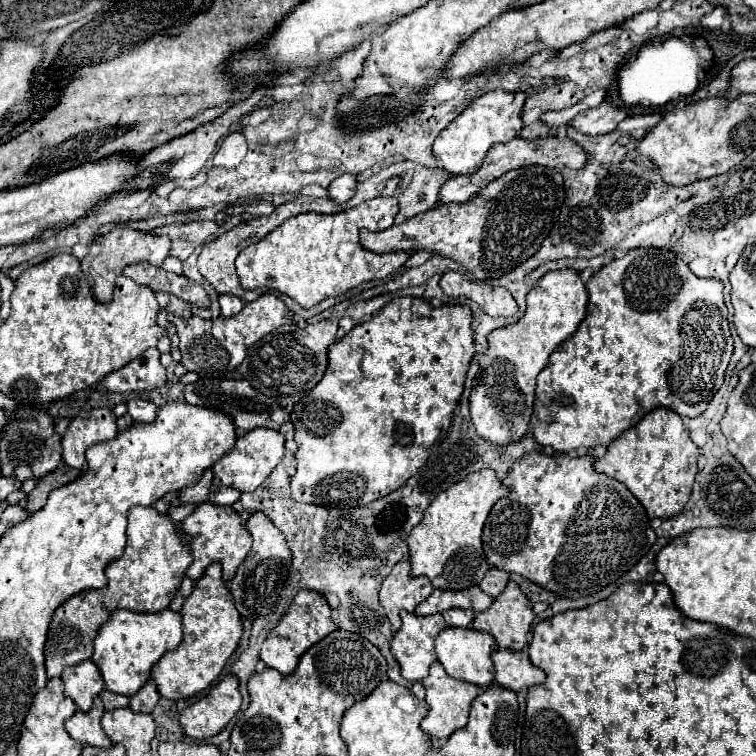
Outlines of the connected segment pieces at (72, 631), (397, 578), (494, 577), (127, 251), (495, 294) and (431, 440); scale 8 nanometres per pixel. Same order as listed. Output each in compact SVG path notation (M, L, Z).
M133 506L129 510L127 526L127 548L121 558L113 560L105 569L108 583L101 590L87 590L53 614L49 626L49 638L45 644L45 666L47 676L55 678L67 666L75 666L83 660L89 660L93 654L93 640L99 628L109 622L109 616L115 610L135 610L135 612L161 612L165 610L175 592L185 578L185 570L191 564L191 552L181 544L177 536L177 526L153 506Z
M407 560L397 562L379 590L379 598L383 600L381 606L385 608L385 614L391 622L391 630L397 632L401 628L401 610L413 612L421 602L425 602L427 596L431 596L431 592L433 586L425 576L409 576Z
M489 568L489 572L487 572L487 574L483 576L483 580L479 582L479 586L481 586L481 590L483 590L485 594L489 594L489 596L495 598L495 596L505 588L507 582L509 582L509 574L507 574L507 572Z
M115 228L109 234L97 236L91 244L89 254L81 260L81 268L87 280L93 286L93 292L99 302L111 302L115 290L115 278L123 274L123 268L133 262L149 262L153 266L161 266L163 260L169 256L169 238L167 236L153 236L147 232L139 232L133 228Z
M447 272L441 276L439 286L449 296L469 296L475 300L489 316L515 316L517 314L517 302L505 288L491 288L481 282L469 282L465 278L459 278L459 282L453 282L453 272Z
M395 298L387 306L383 306L377 314L373 314L367 322L357 324L351 332L347 332L339 342L329 346L329 366L325 370L325 376L321 382L299 402L295 404L291 412L291 422L295 426L295 442L297 442L297 472L291 478L291 498L305 504L317 504L325 508L355 508L355 506L367 506L377 498L383 498L391 492L395 492L399 486L403 486L429 458L429 448L435 444L439 434L449 428L453 410L457 408L457 402L463 394L465 376L469 370L469 362L475 354L473 344L473 330L471 330L471 310L461 304L445 304L445 306L431 306L423 298Z

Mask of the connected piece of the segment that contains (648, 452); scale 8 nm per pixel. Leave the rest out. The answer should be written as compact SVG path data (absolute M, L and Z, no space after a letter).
M659 408L613 440L605 456L595 462L595 470L623 482L651 518L671 518L683 510L689 498L697 474L697 458L699 448L691 442L681 416Z

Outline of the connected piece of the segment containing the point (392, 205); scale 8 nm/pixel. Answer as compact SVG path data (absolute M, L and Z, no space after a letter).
M373 198L357 208L349 208L341 214L299 214L263 240L247 246L237 256L237 276L245 290L253 288L271 288L279 294L285 294L297 300L303 308L311 308L329 296L345 294L347 290L369 282L381 280L397 272L403 262L409 258L408 252L389 252L373 254L359 244L359 230L385 230L393 224L395 214L399 212L397 200L393 198Z

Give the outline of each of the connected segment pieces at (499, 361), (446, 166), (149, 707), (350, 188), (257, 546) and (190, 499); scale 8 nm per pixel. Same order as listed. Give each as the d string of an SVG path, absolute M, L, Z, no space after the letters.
M571 268L553 270L553 272L547 272L537 282L537 286L527 294L527 310L525 310L523 318L519 318L511 326L497 328L487 336L489 348L479 360L481 372L477 374L475 388L469 396L471 420L481 438L485 438L493 444L505 446L509 442L519 440L521 436L525 436L529 432L529 420L533 414L533 400L535 400L535 378L545 368L549 354L561 344L561 340L569 338L577 330L577 326L585 318L585 312L587 312L587 288L585 288L583 280L579 278L579 272L571 270Z
M493 90L487 92L479 98L475 98L433 142L433 156L445 172L453 176L469 176L477 172L483 164L483 158L489 150L491 144L497 142L509 142L519 136L519 130L523 128L521 122L521 108L525 102L523 92L503 92L503 90Z
M149 678L147 684L141 688L141 692L137 692L137 694L131 698L129 708L131 708L133 712L153 712L153 708L157 706L157 702L159 702L159 692L157 692L155 682Z
M345 174L337 180L333 180L333 184L329 184L329 198L335 202L335 204L345 204L353 198L353 192L355 192L355 186L357 186L357 180L353 174Z
M253 512L245 526L253 536L253 546L247 558L237 568L235 578L229 582L229 590L239 614L243 618L255 620L257 616L269 614L271 608L277 604L279 594L291 570L291 550L285 536L279 532L279 528L273 522L269 522L269 518L263 512Z
M205 470L203 476L201 476L201 480L197 484L179 490L179 500L183 504L203 504L203 502L209 502L211 482L213 482L213 472Z

